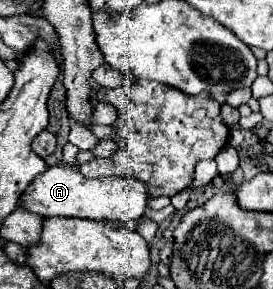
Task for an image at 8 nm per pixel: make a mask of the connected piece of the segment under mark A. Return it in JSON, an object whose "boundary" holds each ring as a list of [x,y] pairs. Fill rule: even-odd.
{"boundary":[[[51,166],[47,172],[39,174],[23,194],[25,210],[41,214],[45,218],[77,216],[93,220],[123,220],[123,222],[139,220],[149,206],[149,198],[151,198],[149,188],[141,180],[117,178],[117,176],[105,176],[103,180],[85,178],[81,172],[63,166]]]}

